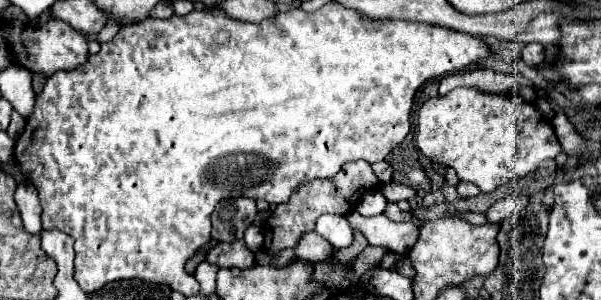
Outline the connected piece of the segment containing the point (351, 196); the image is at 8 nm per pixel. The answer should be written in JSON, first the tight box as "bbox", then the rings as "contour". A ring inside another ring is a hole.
{"bbox":[266,160,380,254],"contour":[[[364,160],[360,162],[352,162],[346,164],[336,176],[332,178],[324,178],[324,180],[312,180],[306,186],[302,186],[300,190],[296,190],[292,194],[292,198],[284,204],[280,204],[272,216],[268,218],[268,238],[266,238],[266,250],[270,254],[278,254],[284,248],[294,248],[296,240],[300,240],[300,236],[304,232],[312,232],[316,226],[316,220],[322,214],[342,214],[346,216],[348,212],[352,212],[360,200],[360,196],[368,190],[372,190],[374,186],[378,186],[380,180],[374,180],[374,172],[372,166]]]}

